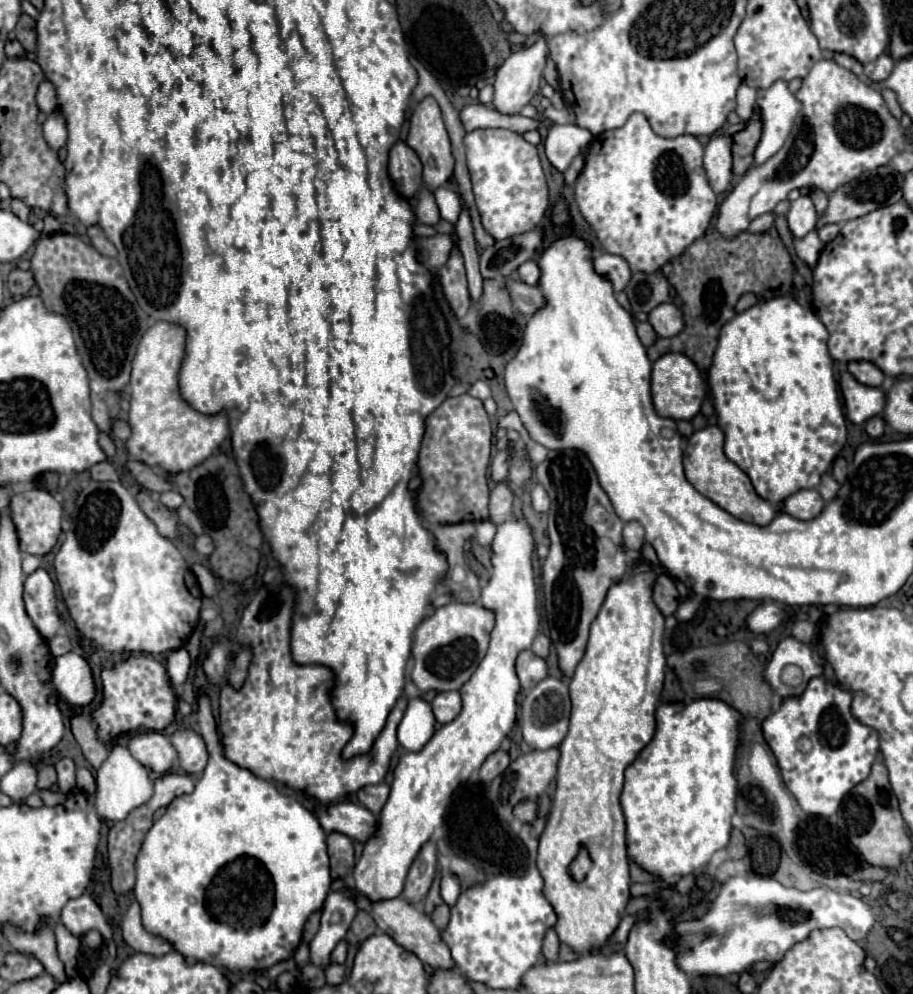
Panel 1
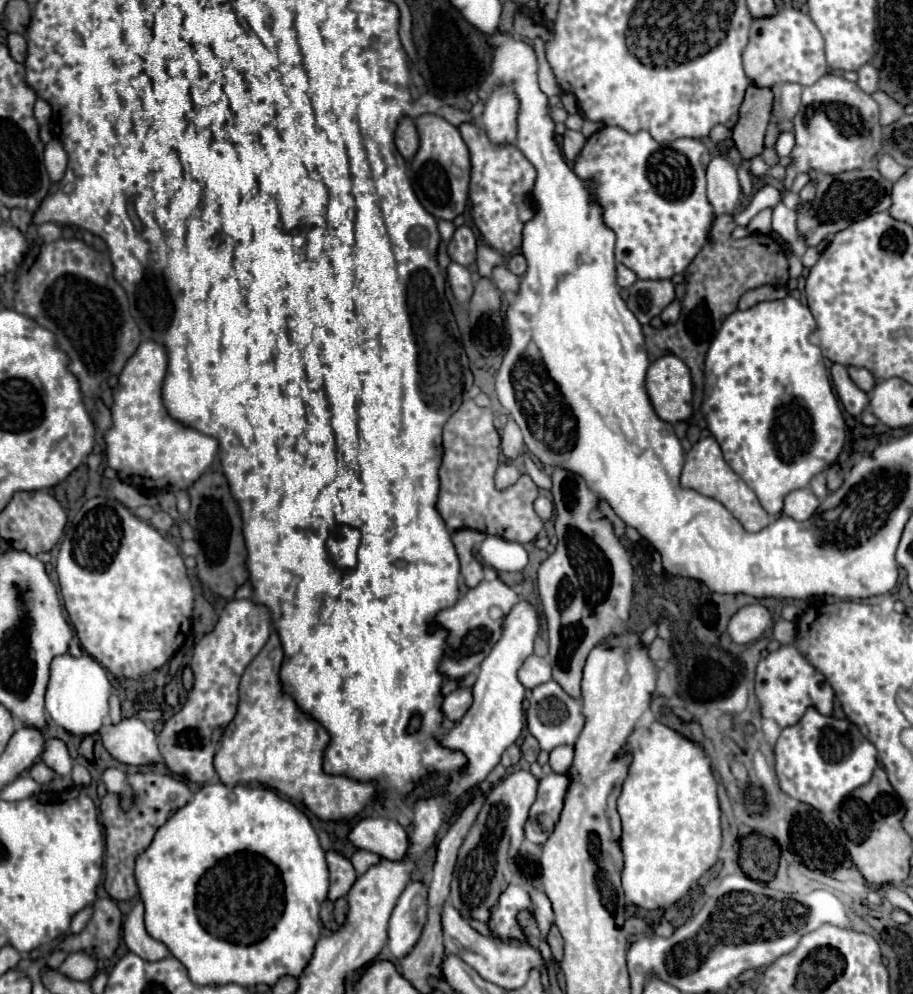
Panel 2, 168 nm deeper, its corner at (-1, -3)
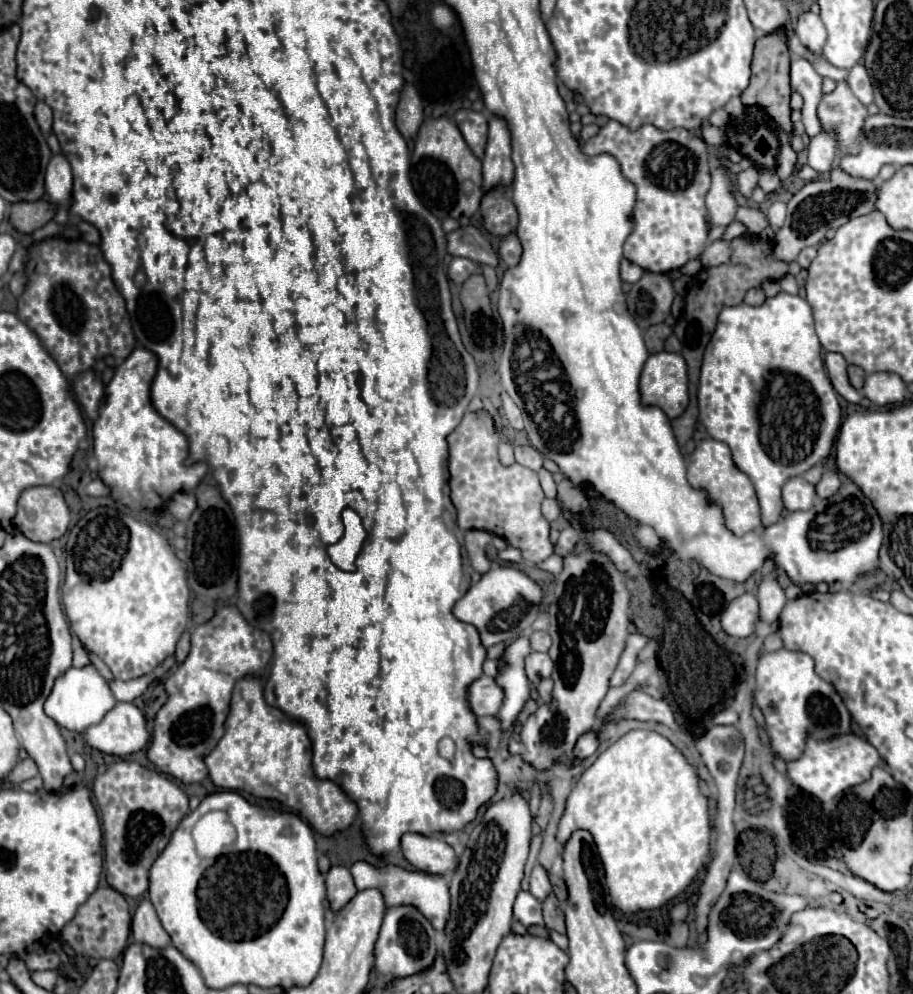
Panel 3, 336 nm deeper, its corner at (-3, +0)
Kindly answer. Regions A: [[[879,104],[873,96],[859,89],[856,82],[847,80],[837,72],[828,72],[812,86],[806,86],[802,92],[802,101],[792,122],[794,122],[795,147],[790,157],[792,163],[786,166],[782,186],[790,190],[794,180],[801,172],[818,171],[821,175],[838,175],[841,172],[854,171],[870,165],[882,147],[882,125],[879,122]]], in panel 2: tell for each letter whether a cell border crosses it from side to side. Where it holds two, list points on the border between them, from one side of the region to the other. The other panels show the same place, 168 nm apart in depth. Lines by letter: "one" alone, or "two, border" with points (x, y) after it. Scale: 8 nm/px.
A: one

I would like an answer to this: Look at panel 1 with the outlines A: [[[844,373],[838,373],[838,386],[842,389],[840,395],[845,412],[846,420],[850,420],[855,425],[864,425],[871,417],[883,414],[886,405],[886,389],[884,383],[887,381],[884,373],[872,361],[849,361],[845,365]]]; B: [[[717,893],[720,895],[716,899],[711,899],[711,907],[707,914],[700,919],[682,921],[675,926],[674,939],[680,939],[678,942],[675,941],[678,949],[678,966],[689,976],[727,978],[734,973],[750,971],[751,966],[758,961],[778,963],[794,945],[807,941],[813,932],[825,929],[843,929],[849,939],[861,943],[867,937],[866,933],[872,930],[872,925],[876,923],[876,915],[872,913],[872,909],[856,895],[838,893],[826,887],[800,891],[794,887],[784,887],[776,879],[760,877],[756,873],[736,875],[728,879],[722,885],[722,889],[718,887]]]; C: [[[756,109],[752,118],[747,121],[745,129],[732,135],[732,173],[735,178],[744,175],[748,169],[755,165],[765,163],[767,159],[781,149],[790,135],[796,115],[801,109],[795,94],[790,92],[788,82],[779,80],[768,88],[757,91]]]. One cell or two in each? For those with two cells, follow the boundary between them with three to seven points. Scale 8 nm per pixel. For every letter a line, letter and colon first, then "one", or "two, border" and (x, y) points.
A: two, border (845, 370), (859, 382), (869, 386), (883, 387)
B: one
C: two, border (756, 108), (761, 132), (753, 152), (754, 163)

